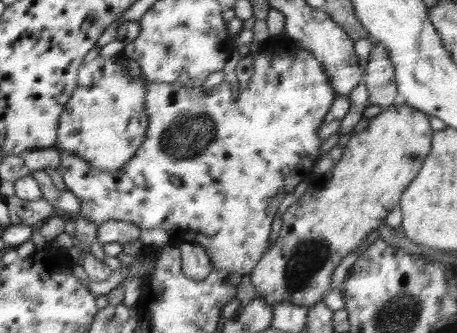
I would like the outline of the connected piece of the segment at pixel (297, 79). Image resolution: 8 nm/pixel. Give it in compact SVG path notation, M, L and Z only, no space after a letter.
M271 36L257 51L247 54L247 58L253 60L254 72L245 90L240 90L237 97L225 80L211 91L203 86L151 82L139 61L127 60L127 73L149 84L150 131L137 156L121 170L101 170L79 154L60 151L60 169L67 188L81 201L79 215L97 222L97 227L107 220L121 220L137 224L143 230L163 228L176 243L205 247L212 269L221 269L227 275L253 272L267 249L277 205L285 193L291 193L301 183L299 177L311 173L313 163L319 159L319 127L337 96L321 62L310 50L295 45L289 51L290 45L287 45L285 51L279 49L275 55L275 40Z

